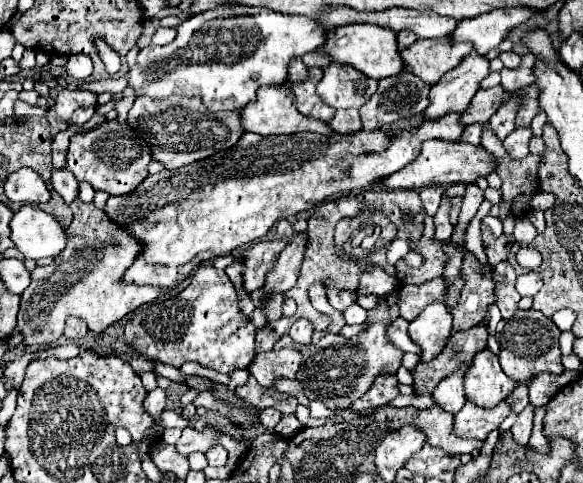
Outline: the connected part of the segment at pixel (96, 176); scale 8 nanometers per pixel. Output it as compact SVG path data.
M115 120L75 134L67 150L67 170L71 170L79 182L87 180L95 190L103 190L107 194L131 192L139 182L143 182L143 178L147 178L149 162L151 150L127 124L117 124Z

